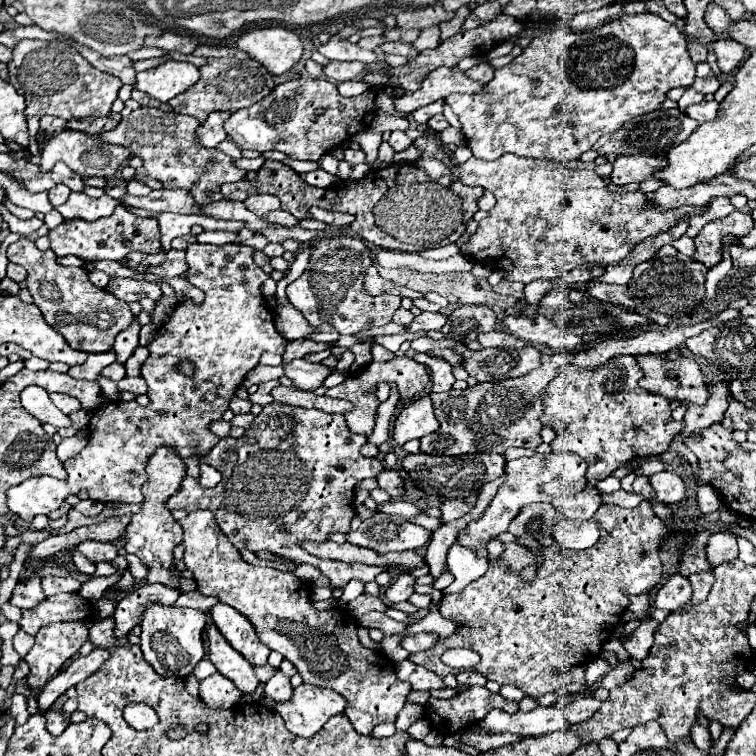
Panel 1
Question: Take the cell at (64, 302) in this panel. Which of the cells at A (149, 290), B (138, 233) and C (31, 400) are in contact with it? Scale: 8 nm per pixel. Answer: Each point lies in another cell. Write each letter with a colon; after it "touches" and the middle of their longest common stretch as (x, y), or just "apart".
A: touches (116, 296)
B: touches (54, 252)
C: apart

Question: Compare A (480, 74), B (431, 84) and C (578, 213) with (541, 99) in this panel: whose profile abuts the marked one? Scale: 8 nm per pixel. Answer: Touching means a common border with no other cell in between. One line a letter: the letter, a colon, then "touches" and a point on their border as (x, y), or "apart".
A: touches (492, 78)
B: touches (465, 93)
C: touches (519, 156)

